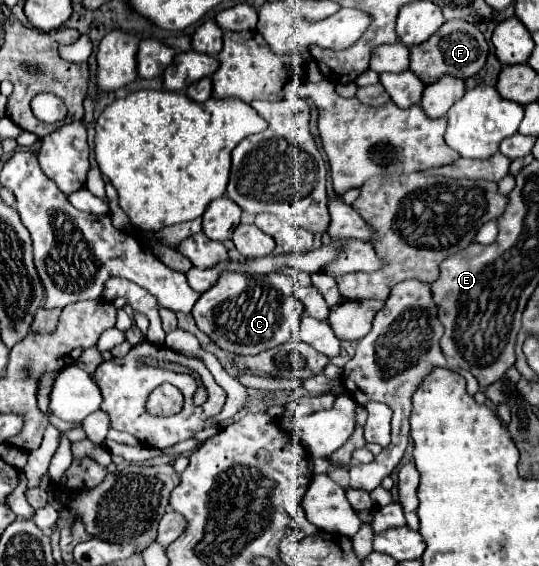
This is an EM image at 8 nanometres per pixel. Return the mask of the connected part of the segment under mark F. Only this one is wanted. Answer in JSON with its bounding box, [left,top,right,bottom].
[409,19,489,85]

